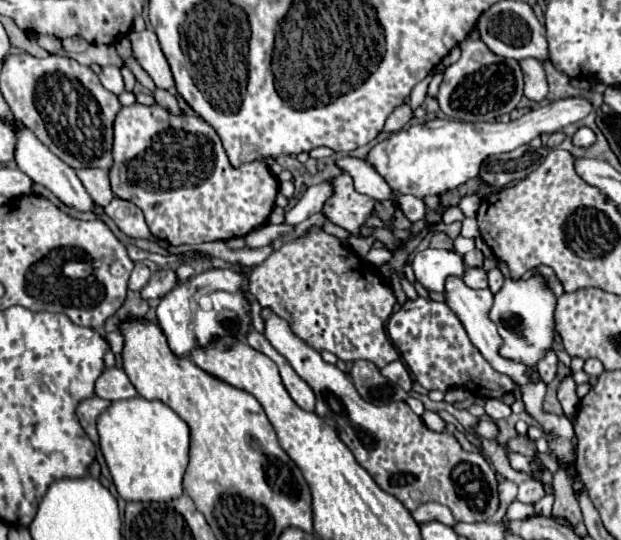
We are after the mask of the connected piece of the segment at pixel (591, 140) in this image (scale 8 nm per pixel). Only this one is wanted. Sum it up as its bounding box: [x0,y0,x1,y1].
[572,126,596,148]

